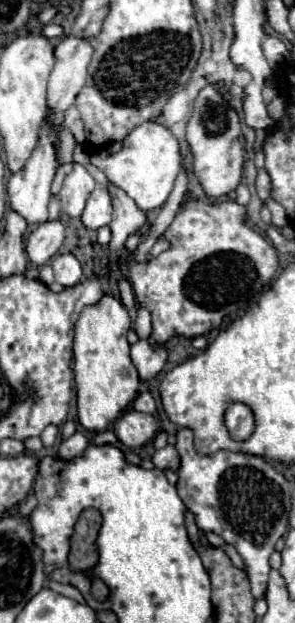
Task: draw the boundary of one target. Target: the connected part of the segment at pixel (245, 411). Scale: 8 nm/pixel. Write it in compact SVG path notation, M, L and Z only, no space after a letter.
M233 403L225 413L225 425L233 439L247 439L253 431L251 409L243 403Z

